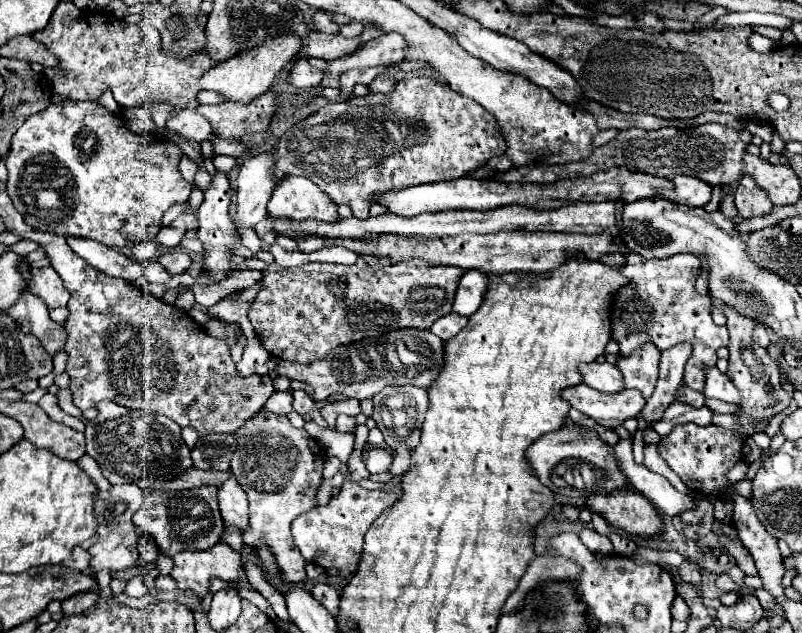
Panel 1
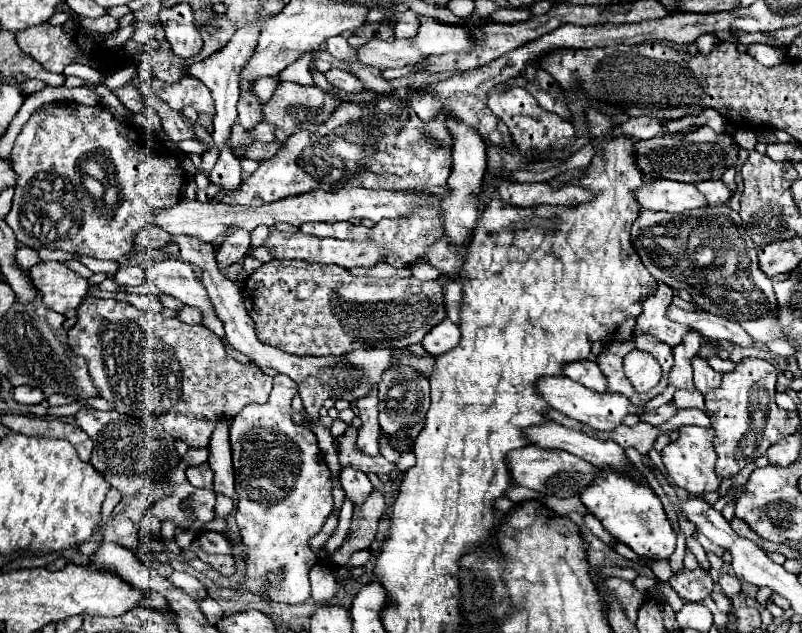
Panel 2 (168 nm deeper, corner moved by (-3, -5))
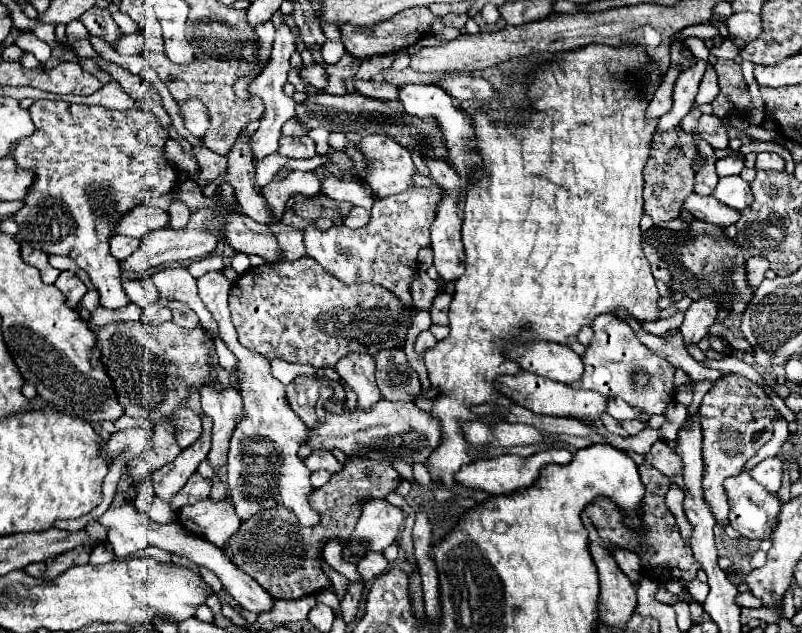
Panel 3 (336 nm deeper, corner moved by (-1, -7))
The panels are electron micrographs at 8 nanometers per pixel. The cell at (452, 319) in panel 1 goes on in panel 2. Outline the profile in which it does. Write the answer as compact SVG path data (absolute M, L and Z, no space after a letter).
M444 318L442 324L434 326L426 334L426 340L422 340L422 346L424 346L426 352L440 356L446 350L458 346L458 342L460 342L460 328L456 324L452 324L448 318Z

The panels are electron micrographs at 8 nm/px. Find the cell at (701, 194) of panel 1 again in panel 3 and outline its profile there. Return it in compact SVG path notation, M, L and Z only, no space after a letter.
M740 176L720 178L712 196L718 198L722 204L726 204L730 208L736 208L736 210L744 210L754 202L750 184L744 182Z

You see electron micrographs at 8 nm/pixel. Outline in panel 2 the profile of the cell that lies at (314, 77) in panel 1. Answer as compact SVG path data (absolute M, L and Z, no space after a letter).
M332 68L332 70L328 70L328 72L324 72L324 76L326 76L326 80L334 86L334 88L340 88L340 90L344 90L344 92L362 92L364 88L362 88L362 84L360 84L360 80L352 74L352 72L348 72L348 70L340 70L340 68Z

